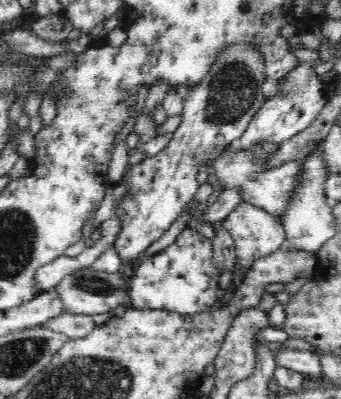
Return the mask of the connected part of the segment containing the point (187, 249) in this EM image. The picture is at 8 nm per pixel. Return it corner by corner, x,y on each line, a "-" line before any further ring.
192,225
181,232
173,245
141,263
130,283
134,309
165,310
177,315
197,315
209,311
221,293
220,276
211,263
213,242
201,236

